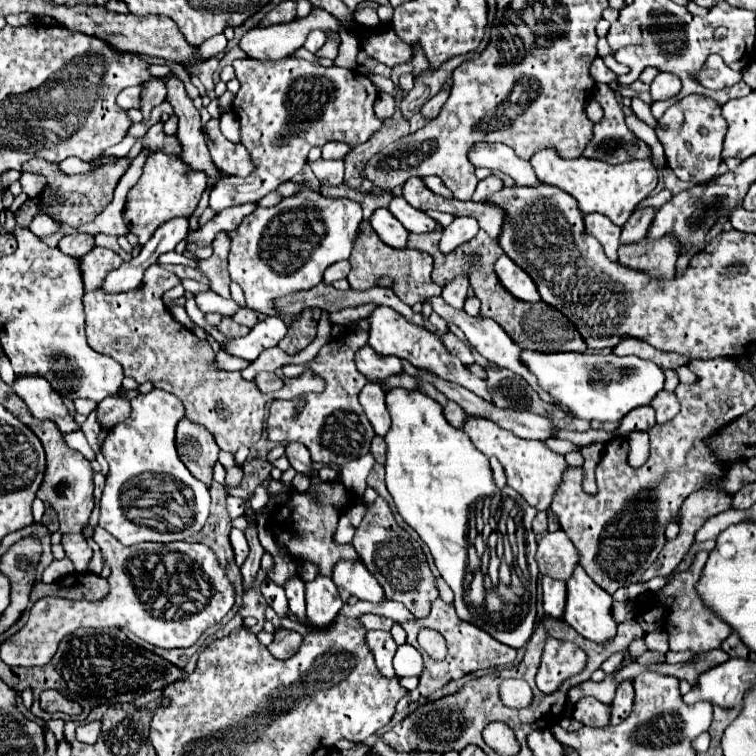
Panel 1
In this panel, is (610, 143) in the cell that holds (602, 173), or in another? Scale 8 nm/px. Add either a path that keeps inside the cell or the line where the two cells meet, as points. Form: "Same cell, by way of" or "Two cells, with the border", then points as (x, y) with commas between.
Two cells, with the border (581, 156), (589, 159), (598, 159), (599, 161), (611, 165), (620, 165), (621, 163), (626, 163), (627, 161), (634, 160), (649, 160)

